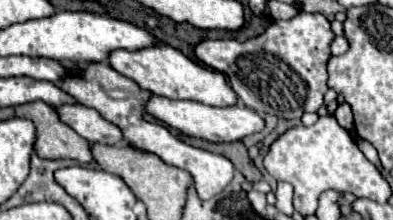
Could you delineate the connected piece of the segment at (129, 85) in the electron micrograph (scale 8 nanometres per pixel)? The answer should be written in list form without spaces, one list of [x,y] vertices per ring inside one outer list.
[[[90,63],[82,71],[84,71],[84,75],[80,75],[80,79],[64,79],[58,83],[58,87],[64,89],[66,93],[70,93],[78,103],[96,109],[104,119],[118,125],[122,129],[124,141],[128,145],[150,151],[150,153],[158,155],[162,161],[166,161],[168,165],[186,169],[194,177],[194,187],[196,187],[200,199],[210,199],[210,197],[218,195],[232,181],[234,165],[230,159],[226,159],[224,155],[214,155],[206,149],[192,147],[192,145],[180,141],[178,137],[174,137],[164,125],[150,123],[144,119],[146,103],[152,97],[152,91],[142,89],[132,79],[114,71],[108,63]]]

